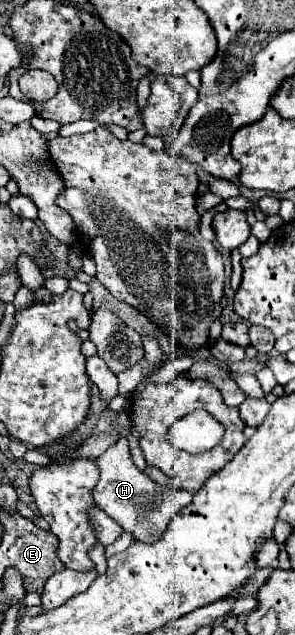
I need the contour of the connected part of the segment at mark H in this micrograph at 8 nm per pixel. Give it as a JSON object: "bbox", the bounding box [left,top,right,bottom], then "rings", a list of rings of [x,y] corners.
{"bbox":[95,436,193,543],"rings":[[[121,436],[115,445],[111,445],[99,459],[97,459],[101,477],[95,485],[95,503],[103,509],[113,521],[117,521],[125,531],[133,535],[135,541],[151,543],[159,541],[163,529],[169,525],[171,517],[179,513],[185,505],[191,503],[193,493],[177,491],[177,489],[163,489],[151,477],[141,473],[131,459],[129,443],[125,436]]]}

